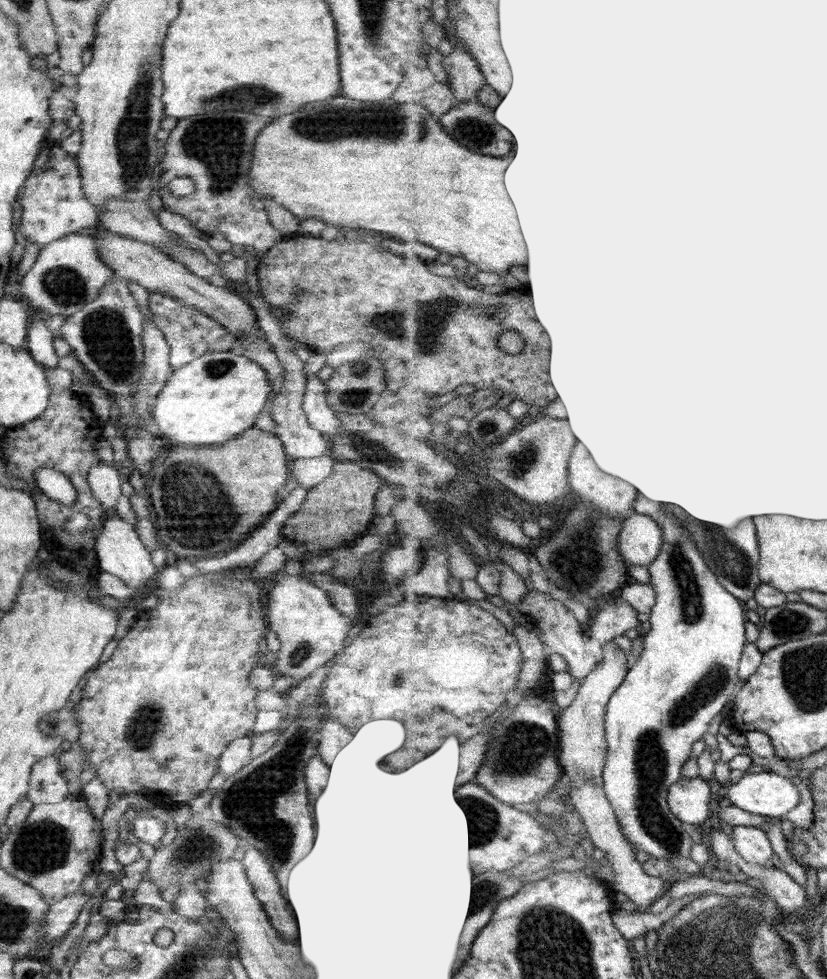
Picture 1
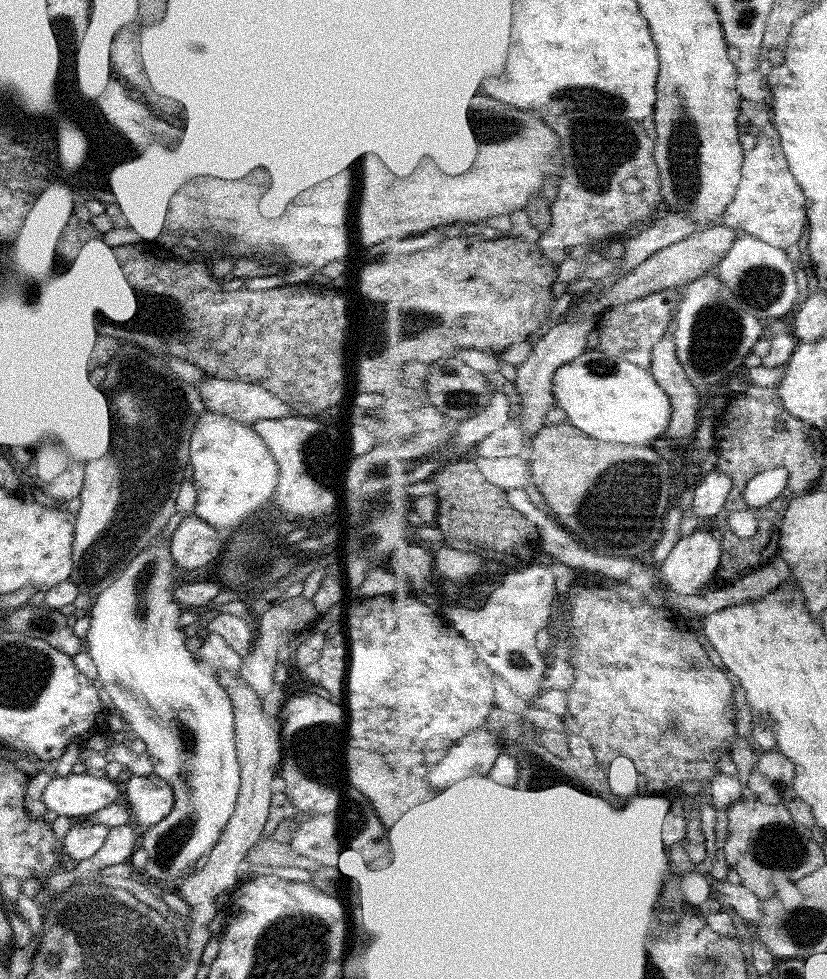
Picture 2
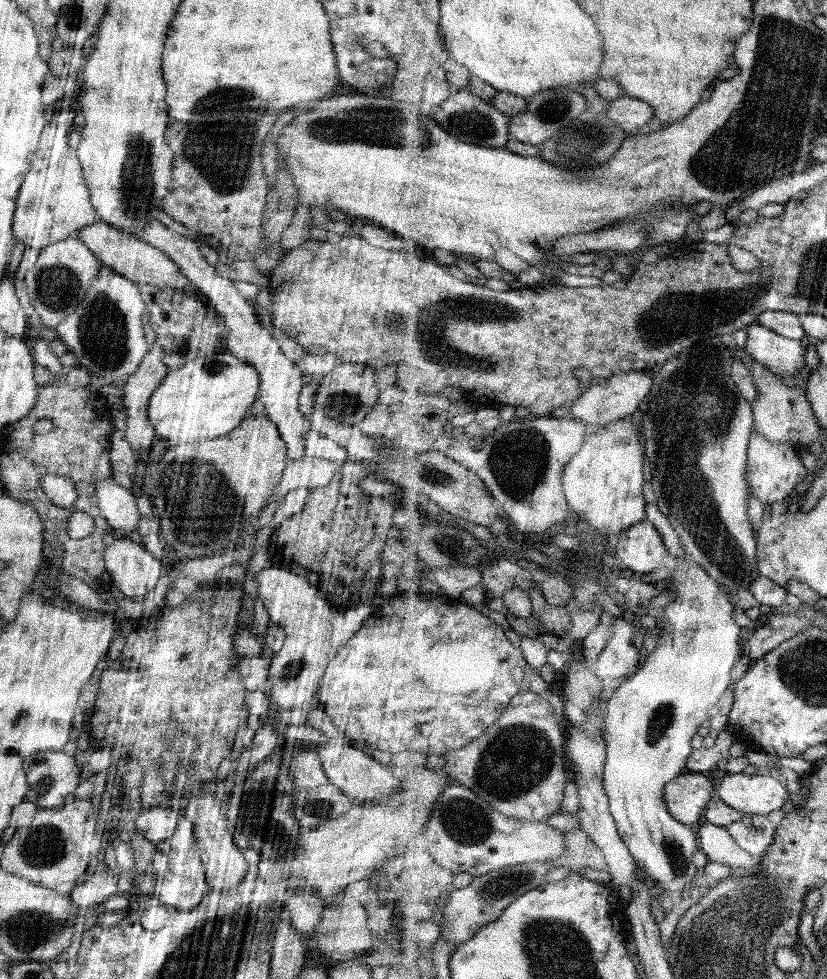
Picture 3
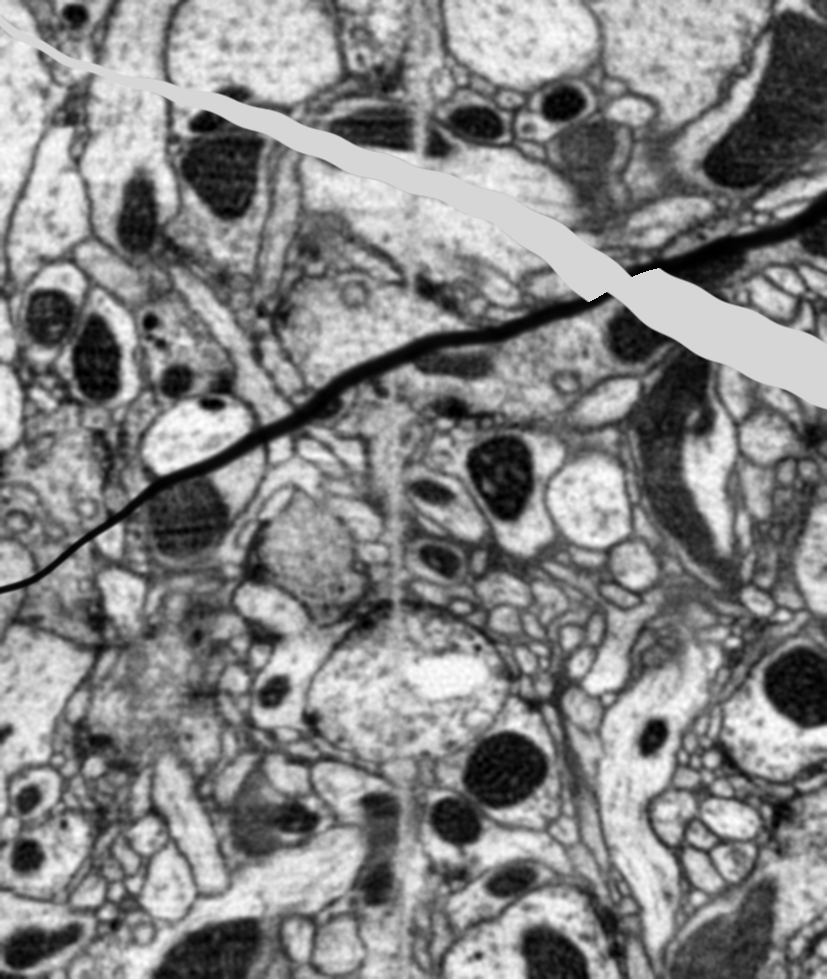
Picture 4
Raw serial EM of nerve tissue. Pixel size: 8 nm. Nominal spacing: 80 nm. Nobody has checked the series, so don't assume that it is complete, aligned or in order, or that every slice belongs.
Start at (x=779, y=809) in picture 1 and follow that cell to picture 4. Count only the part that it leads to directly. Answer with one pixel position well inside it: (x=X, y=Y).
(x=729, y=820)

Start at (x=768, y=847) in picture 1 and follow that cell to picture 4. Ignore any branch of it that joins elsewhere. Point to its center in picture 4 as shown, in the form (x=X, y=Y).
(x=734, y=861)

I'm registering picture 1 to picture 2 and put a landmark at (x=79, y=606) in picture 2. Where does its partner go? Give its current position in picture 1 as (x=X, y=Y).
(x=751, y=606)

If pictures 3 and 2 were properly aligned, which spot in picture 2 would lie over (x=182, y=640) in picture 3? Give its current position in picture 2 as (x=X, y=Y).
(x=636, y=640)

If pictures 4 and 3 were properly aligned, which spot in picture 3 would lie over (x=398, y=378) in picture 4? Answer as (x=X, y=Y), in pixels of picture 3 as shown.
(x=417, y=380)

